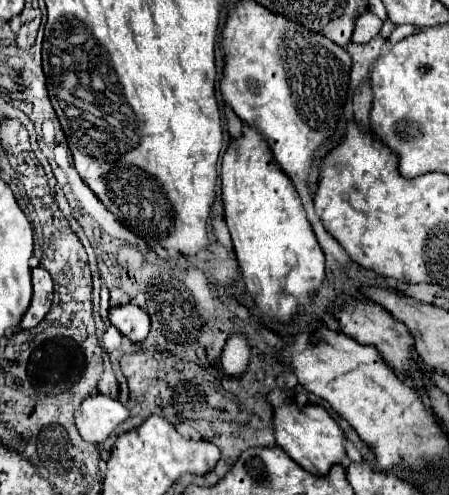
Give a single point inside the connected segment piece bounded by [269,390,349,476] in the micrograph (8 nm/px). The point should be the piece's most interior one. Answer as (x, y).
(310, 436)

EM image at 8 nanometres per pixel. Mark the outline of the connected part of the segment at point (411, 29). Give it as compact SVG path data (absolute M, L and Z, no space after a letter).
M397 26L393 32L391 32L391 36L389 36L389 42L391 44L397 44L399 40L403 40L403 38L407 38L407 36L411 36L411 34L415 34L415 26Z

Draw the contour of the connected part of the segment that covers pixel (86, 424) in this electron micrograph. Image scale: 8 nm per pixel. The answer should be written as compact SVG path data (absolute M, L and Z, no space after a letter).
M93 394L83 400L75 412L75 424L81 438L89 444L101 444L107 436L129 418L129 410L103 394Z

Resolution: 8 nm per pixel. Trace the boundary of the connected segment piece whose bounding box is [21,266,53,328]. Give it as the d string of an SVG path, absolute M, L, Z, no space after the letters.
M37 266L37 268L33 268L33 300L21 320L21 328L37 326L49 312L51 302L53 302L51 274L43 266Z

